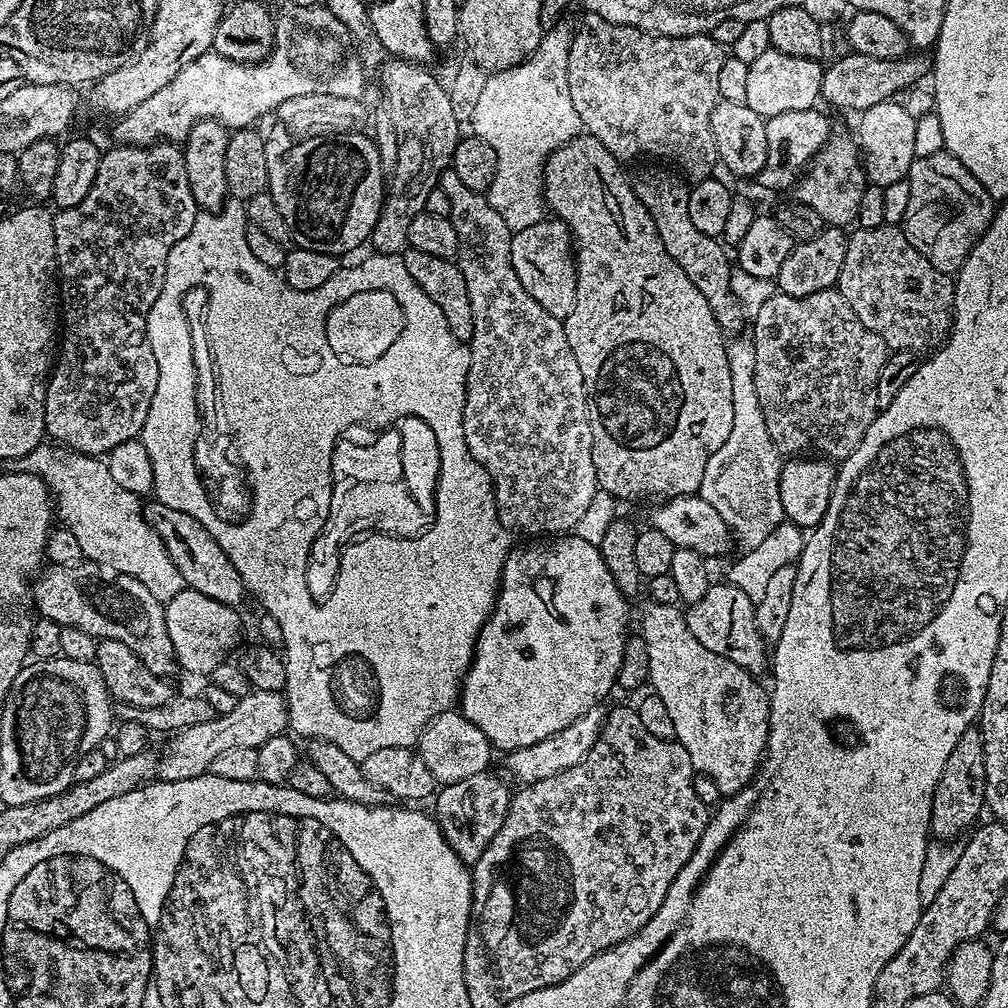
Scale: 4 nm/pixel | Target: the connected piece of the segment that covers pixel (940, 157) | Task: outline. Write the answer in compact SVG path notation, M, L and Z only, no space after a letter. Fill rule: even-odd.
M946 151L931 154L929 157L915 157L906 177L906 193L909 201L902 227L914 250L918 250L918 254L922 254L922 258L926 258L926 262L930 262L930 266L938 270L949 274L959 272L970 250L990 226L994 215L991 194L985 190L982 182L978 182L978 178L974 178L974 174L970 174L970 170L966 170L966 166L962 166L962 162L958 162L958 158Z

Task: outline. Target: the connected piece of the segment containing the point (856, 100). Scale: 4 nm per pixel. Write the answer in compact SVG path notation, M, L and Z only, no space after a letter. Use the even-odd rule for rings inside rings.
M849 51L847 55L825 67L820 100L832 108L845 108L848 112L855 111L856 114L861 114L868 107L884 100L893 99L897 95L895 92L903 93L919 85L923 81L920 79L923 76L925 79L930 72L930 60L924 54L909 54L900 60L879 60L869 56L859 56L854 51Z

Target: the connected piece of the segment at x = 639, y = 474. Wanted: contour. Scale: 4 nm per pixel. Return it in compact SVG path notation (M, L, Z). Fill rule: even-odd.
M581 134L574 137L571 142L564 144L557 152L553 152L552 155L549 156L547 164L544 165L544 178L542 181L542 191L547 211L551 213L553 217L563 220L564 225L569 228L574 237L576 297L574 298L574 310L570 310L570 314L563 317L563 322L564 329L566 330L566 342L570 342L570 350L574 350L574 358L578 362L578 370L582 370L582 382L584 383L584 389L588 395L588 421L590 422L590 430L592 431L592 457L594 458L596 483L601 489L608 491L620 502L624 502L624 500L636 500L639 496L660 496L656 498L690 496L699 493L700 487L702 486L702 474L706 474L706 462L710 462L714 450L718 450L718 446L722 446L722 442L726 442L726 438L730 438L730 430L734 427L734 390L730 390L728 344L726 343L725 333L721 332L718 322L710 310L710 302L706 302L706 298L702 298L702 293L694 287L694 282L690 282L690 278L686 278L686 270L682 270L682 266L678 266L678 262L674 262L674 258L670 258L670 254L666 254L666 246L662 246L662 238L658 238L658 230L654 226L654 218L650 218L646 206L642 206L638 194L632 188L630 176L627 176L620 168L623 168L621 161L616 160L614 154L610 154L610 150L606 150L606 146L602 146L602 142L598 142L598 138Z

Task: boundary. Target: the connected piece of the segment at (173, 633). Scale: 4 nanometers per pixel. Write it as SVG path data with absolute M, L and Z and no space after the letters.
M185 587L172 600L164 604L166 630L170 630L170 642L174 642L176 663L181 669L193 672L196 676L211 677L219 664L225 663L232 647L240 640L240 616L231 604L214 602L206 594Z

